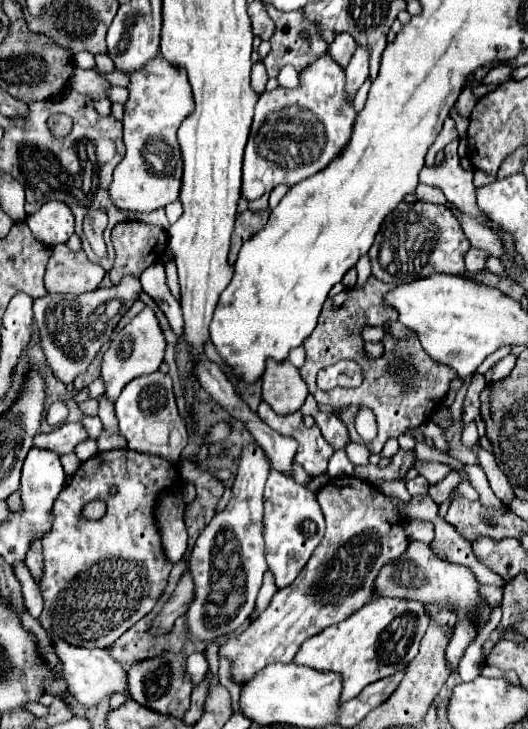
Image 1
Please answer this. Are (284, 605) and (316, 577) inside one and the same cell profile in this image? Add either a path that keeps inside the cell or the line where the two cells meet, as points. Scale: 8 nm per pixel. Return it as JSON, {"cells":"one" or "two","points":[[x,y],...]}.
{"cells":"one","points":[[300,591]]}

